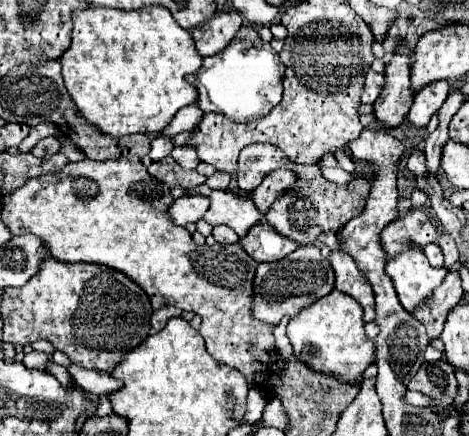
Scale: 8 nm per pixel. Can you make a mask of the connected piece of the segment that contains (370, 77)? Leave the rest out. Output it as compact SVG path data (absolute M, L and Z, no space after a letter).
M369 70L369 72L365 74L365 78L367 78L367 80L365 80L365 92L363 92L363 96L361 96L361 102L363 102L363 104L373 104L373 102L377 100L379 92L381 92L385 80L383 80L383 74L377 74L377 72L373 72L373 70Z

